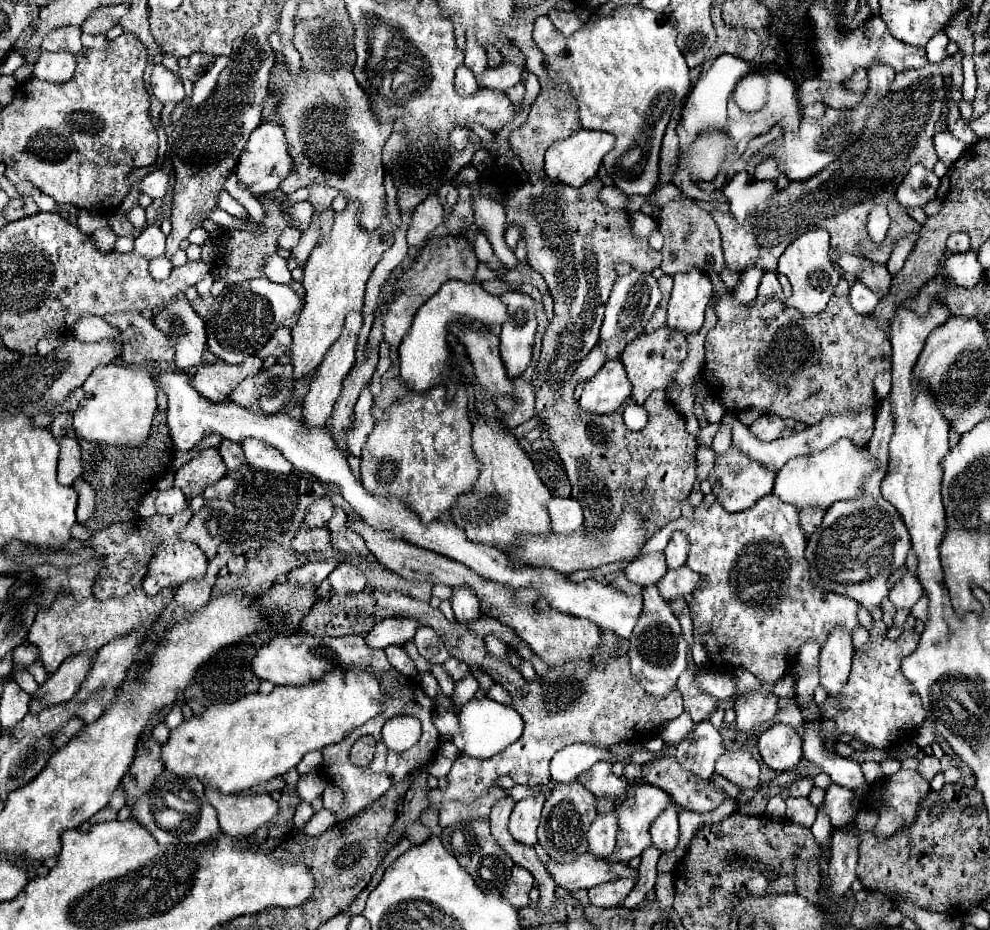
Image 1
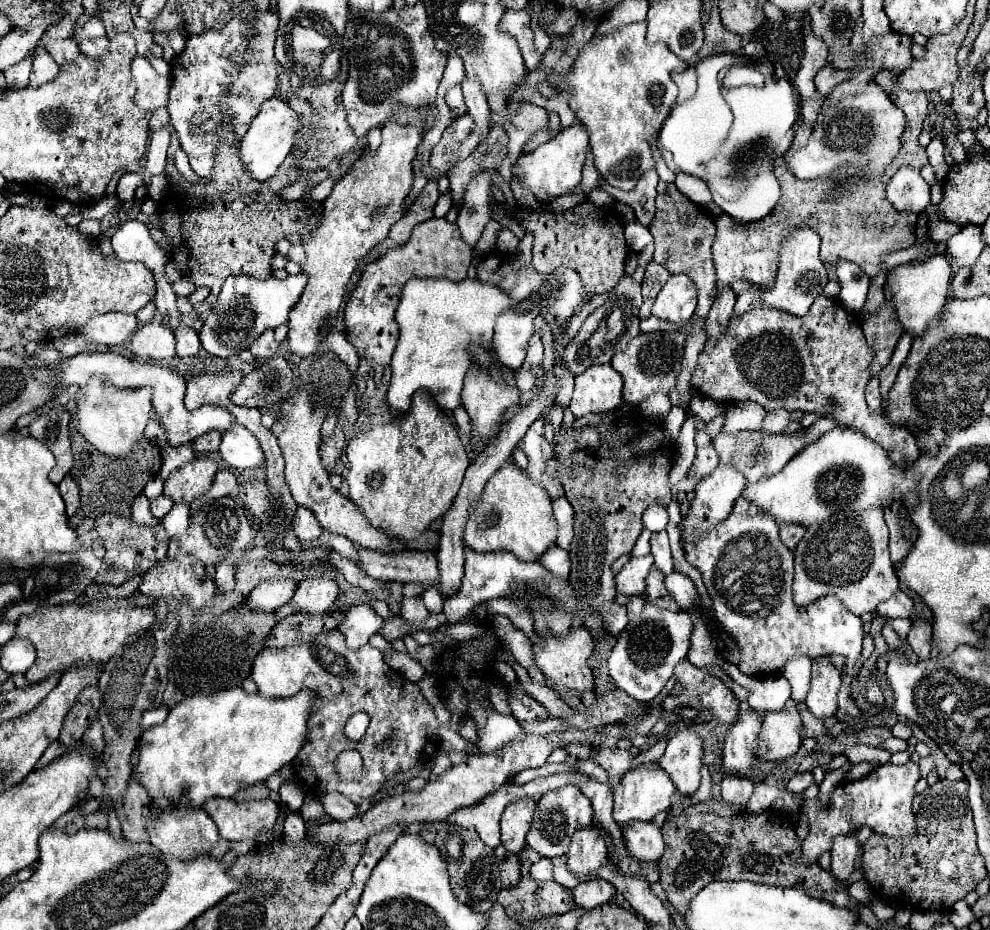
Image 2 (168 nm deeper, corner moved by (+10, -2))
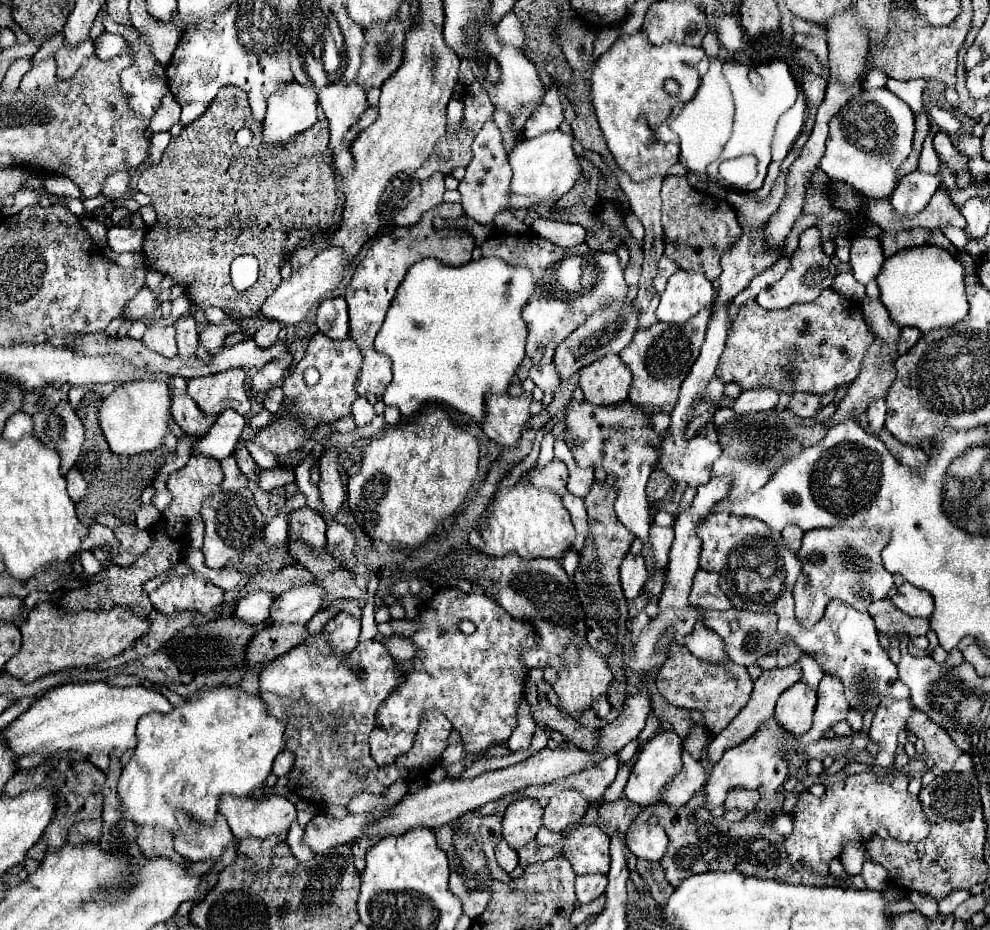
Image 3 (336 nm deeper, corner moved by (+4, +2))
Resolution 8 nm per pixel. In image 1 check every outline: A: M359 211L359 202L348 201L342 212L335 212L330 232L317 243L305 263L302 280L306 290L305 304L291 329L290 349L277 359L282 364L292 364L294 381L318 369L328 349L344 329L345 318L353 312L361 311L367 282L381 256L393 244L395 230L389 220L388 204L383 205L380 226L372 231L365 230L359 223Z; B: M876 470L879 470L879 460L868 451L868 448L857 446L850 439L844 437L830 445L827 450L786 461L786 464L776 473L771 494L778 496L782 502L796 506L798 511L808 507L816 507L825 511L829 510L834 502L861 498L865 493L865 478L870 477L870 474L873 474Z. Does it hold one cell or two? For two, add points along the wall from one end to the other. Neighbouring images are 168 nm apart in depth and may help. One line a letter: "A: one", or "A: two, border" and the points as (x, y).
A: one
B: one

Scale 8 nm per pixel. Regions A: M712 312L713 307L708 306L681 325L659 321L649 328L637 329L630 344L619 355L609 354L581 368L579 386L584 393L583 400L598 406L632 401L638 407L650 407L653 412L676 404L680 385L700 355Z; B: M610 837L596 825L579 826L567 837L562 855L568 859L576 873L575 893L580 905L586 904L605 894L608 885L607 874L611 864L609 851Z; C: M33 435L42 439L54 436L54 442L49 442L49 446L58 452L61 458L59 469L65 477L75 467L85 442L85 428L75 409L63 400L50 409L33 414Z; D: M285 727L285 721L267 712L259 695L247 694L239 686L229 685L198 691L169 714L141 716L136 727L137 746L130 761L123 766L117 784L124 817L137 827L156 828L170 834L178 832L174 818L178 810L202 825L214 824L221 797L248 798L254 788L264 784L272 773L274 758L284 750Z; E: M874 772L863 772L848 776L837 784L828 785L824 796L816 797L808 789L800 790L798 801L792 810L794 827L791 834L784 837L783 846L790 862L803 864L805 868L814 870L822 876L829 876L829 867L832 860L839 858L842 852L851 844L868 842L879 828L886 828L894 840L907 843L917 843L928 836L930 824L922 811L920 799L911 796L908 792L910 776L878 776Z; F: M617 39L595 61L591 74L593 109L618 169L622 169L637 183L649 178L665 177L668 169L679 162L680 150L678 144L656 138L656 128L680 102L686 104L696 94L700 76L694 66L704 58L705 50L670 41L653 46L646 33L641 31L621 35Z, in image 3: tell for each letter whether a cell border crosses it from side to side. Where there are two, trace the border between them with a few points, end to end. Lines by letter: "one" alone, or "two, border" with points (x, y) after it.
A: two, border (619, 355), (632, 376), (628, 391), (629, 400)
B: two, border (576, 875), (596, 872), (606, 875)
C: one
D: one
E: one
F: one

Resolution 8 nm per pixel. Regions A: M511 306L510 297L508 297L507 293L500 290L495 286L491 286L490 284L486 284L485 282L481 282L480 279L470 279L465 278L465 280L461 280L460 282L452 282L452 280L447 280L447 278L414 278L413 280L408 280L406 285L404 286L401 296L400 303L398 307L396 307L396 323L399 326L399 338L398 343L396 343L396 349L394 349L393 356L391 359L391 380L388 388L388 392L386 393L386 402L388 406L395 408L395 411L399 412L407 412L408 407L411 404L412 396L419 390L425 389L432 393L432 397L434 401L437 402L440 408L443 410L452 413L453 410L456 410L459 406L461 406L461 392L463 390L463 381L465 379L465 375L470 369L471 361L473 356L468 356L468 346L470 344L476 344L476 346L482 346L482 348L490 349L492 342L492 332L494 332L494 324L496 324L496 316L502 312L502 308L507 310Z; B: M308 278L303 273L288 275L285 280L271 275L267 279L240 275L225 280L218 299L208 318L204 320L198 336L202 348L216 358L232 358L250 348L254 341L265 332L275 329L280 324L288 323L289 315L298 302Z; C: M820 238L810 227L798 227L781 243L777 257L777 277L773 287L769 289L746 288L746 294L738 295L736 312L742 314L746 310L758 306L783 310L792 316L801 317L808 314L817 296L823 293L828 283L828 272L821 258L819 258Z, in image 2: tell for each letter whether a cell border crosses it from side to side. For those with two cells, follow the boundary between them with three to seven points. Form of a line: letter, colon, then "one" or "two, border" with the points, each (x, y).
A: one
B: one
C: one

